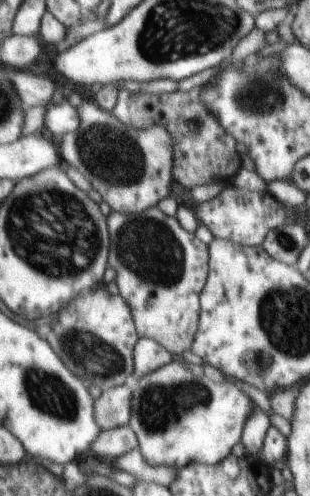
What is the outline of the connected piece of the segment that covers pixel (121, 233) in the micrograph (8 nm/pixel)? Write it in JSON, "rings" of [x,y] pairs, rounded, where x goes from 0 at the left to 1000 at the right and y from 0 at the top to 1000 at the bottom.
{"rings":[[[510,417],[435,431],[355,427],[348,466],[358,468],[355,536],[371,546],[381,593],[419,613],[445,677],[484,683],[523,698],[561,724],[584,724],[594,708],[616,700],[639,663],[642,591],[665,563],[671,508],[665,492],[623,470],[594,466],[561,435],[539,435]]]}

